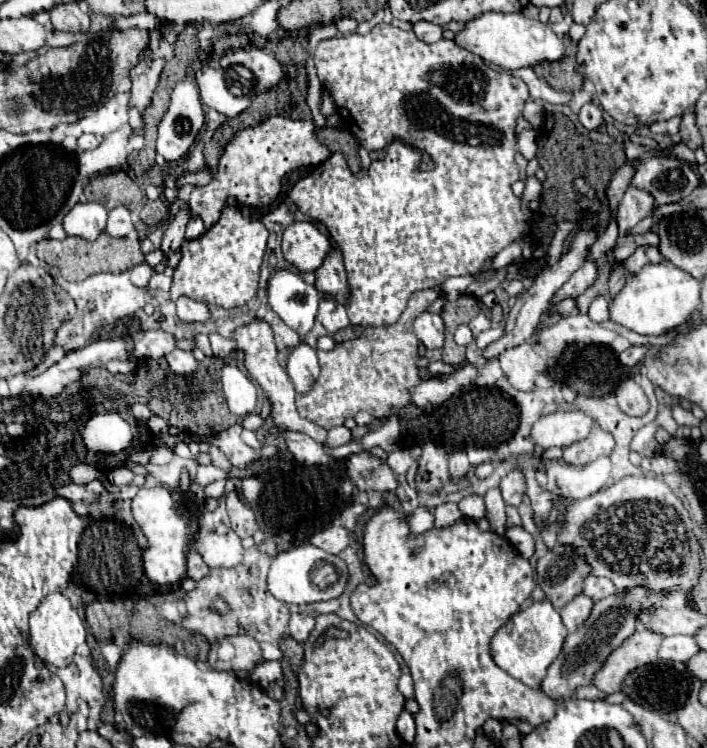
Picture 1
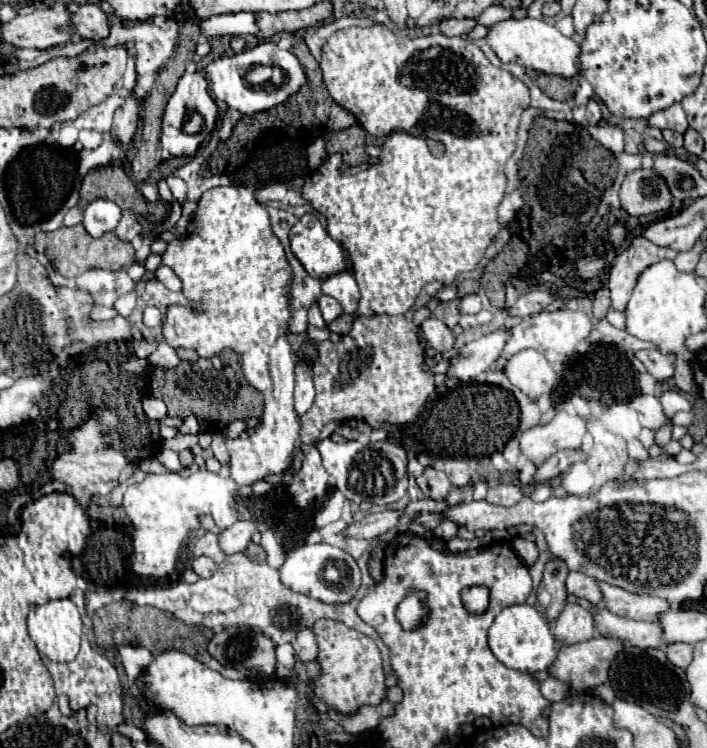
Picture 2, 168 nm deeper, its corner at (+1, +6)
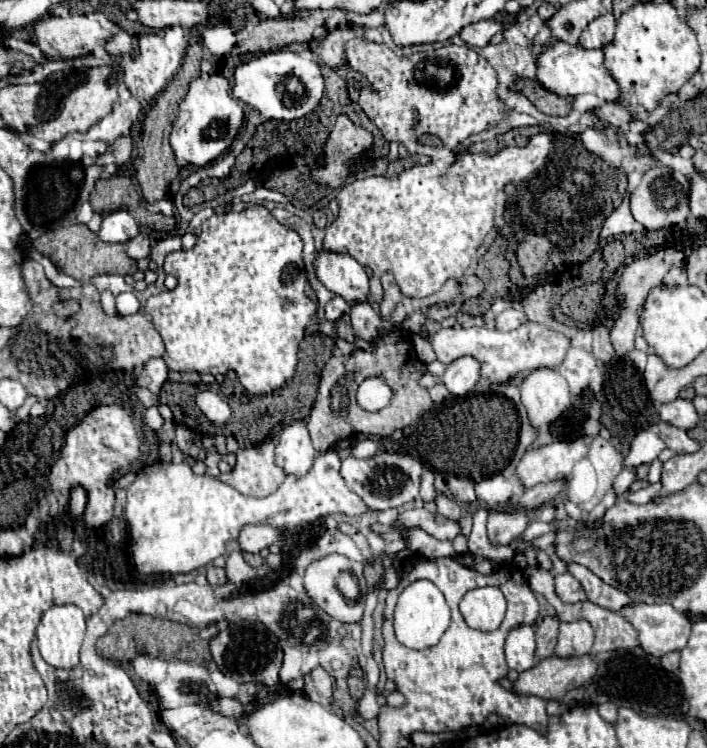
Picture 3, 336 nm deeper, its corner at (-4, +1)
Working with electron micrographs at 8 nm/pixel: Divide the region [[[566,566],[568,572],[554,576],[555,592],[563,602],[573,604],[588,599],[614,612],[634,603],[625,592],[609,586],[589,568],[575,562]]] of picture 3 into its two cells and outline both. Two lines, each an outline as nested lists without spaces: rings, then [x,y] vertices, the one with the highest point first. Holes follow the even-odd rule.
[[[575,562],[567,563],[566,566],[567,571],[581,583],[588,600],[594,602],[597,606],[618,612],[618,610],[624,609],[625,605],[634,603],[625,592],[609,586],[601,578],[598,578],[594,572],[591,572],[589,568]]]
[[[569,571],[554,576],[554,587],[558,598],[565,603],[573,604],[588,599],[581,583]]]

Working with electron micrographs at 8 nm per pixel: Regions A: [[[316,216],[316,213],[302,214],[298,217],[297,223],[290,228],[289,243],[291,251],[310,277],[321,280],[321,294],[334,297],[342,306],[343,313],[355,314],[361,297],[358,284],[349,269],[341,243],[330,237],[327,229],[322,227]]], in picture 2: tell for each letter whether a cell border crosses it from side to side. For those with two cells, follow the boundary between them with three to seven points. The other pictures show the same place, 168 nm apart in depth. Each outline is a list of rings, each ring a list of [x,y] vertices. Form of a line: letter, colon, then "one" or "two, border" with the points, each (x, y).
A: two, border (348, 269), (334, 272), (321, 280)

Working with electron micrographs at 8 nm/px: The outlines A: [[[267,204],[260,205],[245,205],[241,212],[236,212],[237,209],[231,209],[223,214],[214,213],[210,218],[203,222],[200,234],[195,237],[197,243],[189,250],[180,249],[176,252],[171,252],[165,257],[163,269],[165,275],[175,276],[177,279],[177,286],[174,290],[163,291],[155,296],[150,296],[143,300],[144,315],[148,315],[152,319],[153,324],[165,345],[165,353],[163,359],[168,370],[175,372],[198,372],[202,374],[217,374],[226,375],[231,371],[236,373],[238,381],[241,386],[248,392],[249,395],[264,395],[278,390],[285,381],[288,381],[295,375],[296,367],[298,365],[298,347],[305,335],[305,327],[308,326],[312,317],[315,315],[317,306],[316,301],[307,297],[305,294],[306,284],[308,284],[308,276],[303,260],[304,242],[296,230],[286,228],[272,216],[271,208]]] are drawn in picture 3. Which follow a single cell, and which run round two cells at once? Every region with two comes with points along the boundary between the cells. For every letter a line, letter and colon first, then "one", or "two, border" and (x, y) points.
A: one

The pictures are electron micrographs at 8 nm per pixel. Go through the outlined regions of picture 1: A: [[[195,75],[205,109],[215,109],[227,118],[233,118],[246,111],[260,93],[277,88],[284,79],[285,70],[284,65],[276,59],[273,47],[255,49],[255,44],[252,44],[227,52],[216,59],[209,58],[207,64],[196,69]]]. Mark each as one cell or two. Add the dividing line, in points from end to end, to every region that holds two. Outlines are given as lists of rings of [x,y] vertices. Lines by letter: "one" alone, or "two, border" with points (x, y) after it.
A: one

